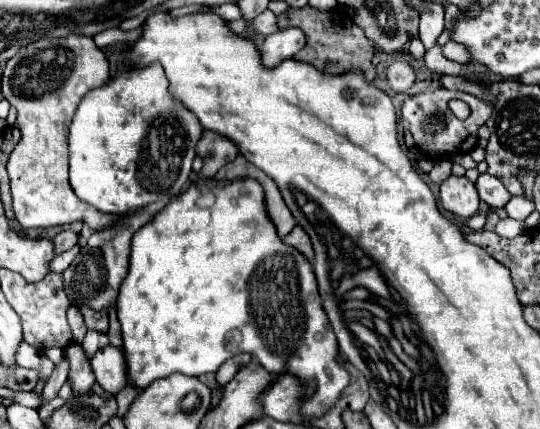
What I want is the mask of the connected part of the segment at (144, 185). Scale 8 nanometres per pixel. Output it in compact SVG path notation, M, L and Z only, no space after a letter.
M155 62L143 70L129 70L117 76L109 84L91 90L81 100L69 134L69 182L79 200L103 214L125 214L181 192L183 184L191 178L195 144L203 128L191 112L173 102L167 86L163 66Z

